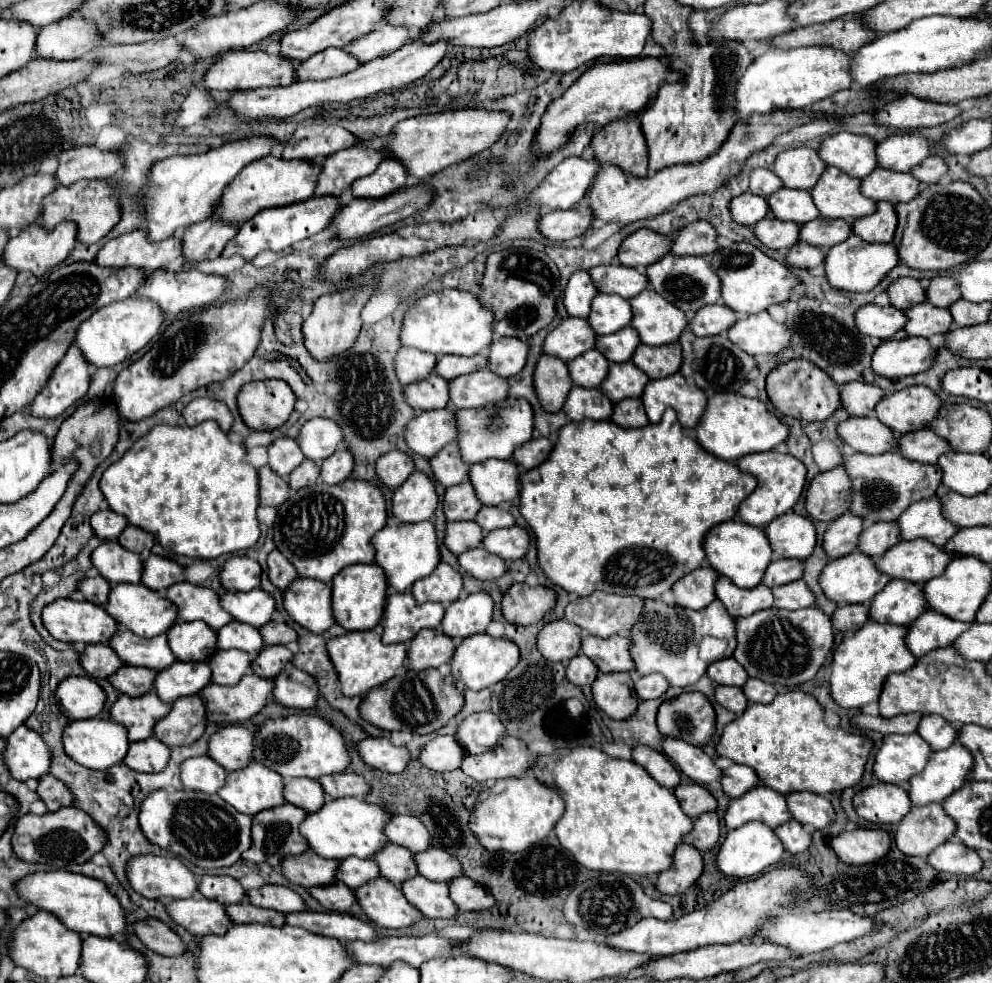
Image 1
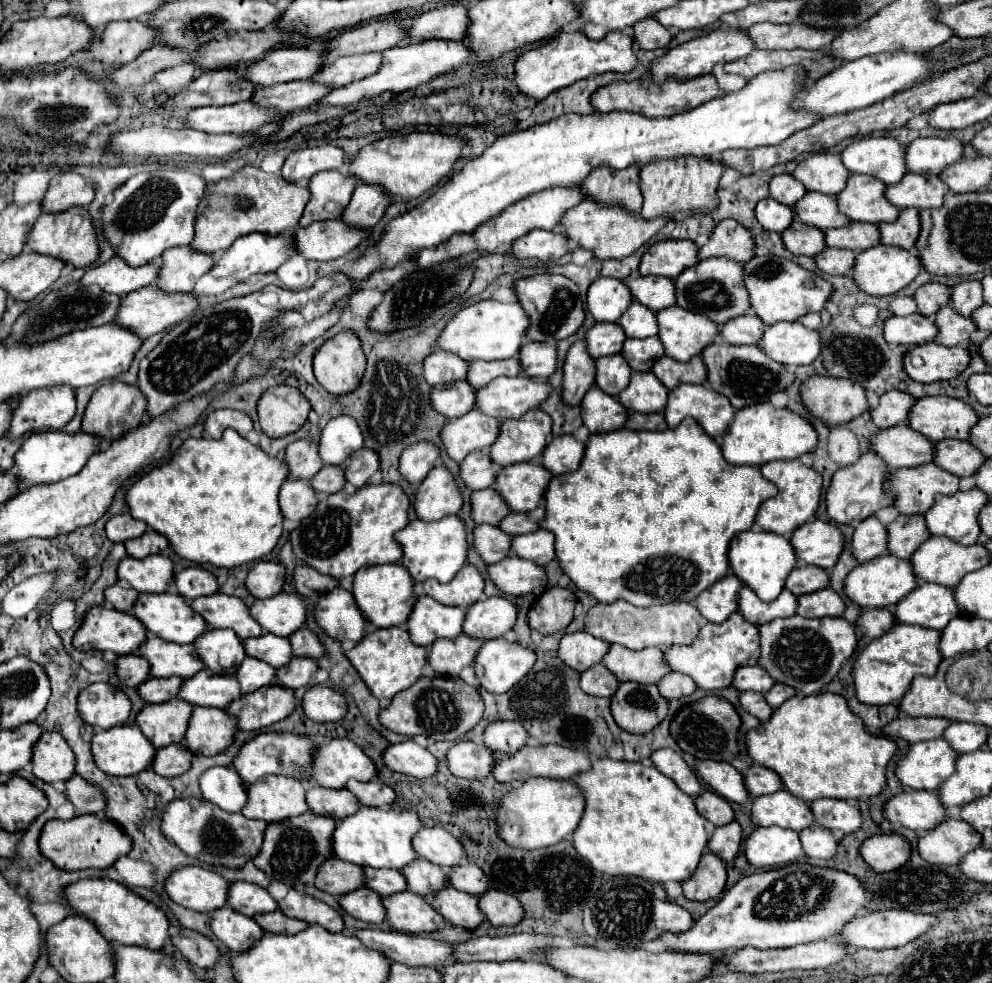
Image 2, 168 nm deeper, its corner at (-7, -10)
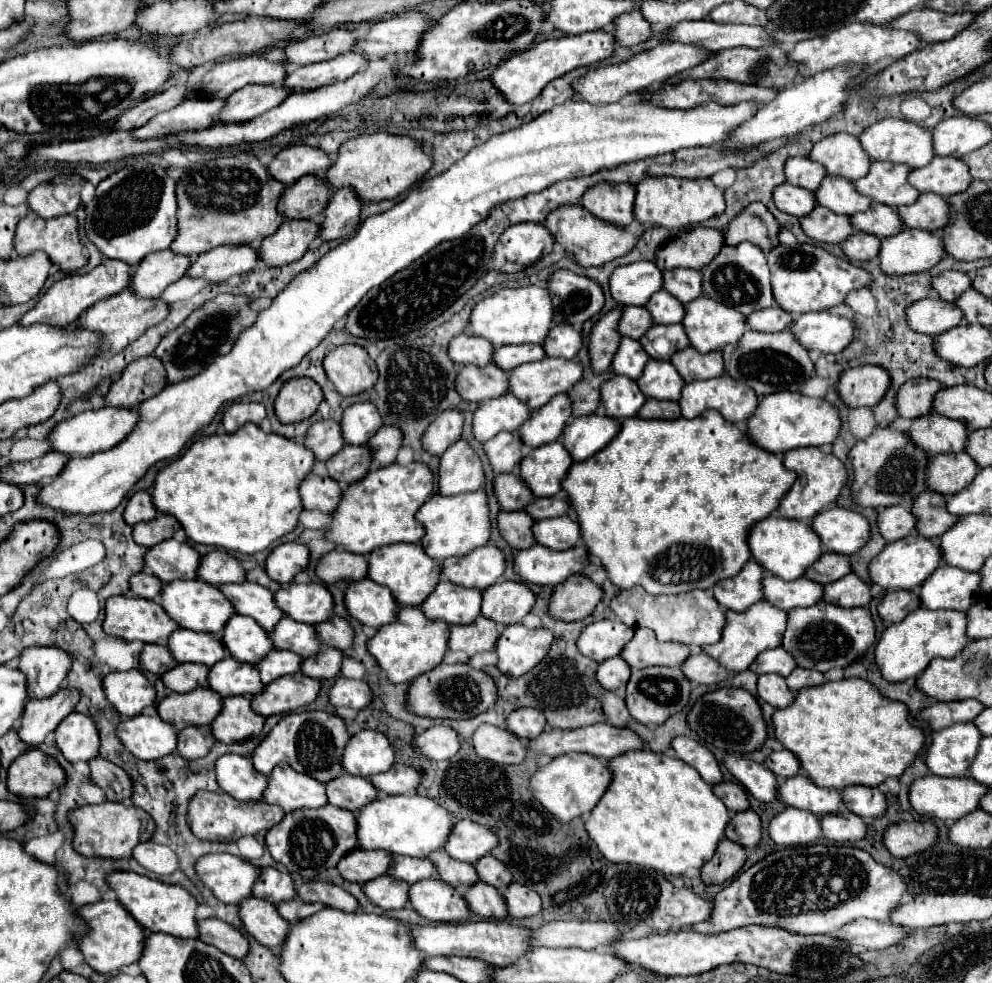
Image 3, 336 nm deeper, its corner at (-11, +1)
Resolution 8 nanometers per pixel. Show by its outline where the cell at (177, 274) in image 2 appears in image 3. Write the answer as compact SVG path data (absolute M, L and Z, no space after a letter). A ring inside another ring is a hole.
M162 250L148 254L130 276L130 290L140 298L158 298L166 286L184 276L190 258Z

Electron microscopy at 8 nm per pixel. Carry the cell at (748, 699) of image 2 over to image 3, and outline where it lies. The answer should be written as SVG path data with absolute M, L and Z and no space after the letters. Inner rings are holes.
M762 674L758 678L758 696L774 708L786 708L796 698L796 694L786 686L786 678L780 674Z

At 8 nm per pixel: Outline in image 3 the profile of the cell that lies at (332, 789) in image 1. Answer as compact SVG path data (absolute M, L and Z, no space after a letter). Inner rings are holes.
M396 764L388 772L374 774L370 782L382 792L382 794L412 794L416 792L420 784L420 772L412 770L410 766Z

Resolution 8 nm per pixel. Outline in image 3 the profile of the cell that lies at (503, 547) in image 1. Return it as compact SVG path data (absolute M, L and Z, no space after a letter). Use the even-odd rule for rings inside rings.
M570 516L540 520L534 524L532 530L534 530L536 542L552 550L568 550L580 542L580 526Z

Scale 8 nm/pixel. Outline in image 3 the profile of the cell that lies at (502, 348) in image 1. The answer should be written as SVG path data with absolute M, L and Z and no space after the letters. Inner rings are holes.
M558 324L550 330L544 350L548 356L562 356L572 360L582 348L582 330L572 328L570 324Z

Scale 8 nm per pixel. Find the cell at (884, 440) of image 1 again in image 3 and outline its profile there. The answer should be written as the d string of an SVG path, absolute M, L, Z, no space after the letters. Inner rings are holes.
M926 414L924 418L916 418L908 430L908 436L918 442L920 448L928 450L930 456L946 454L946 452L962 452L966 448L970 430L964 422L956 422L952 418L940 414Z

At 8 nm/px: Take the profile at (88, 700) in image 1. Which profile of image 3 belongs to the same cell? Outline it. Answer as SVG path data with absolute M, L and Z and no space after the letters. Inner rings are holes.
M136 668L126 672L112 672L104 678L104 690L108 702L122 716L138 716L146 706L152 706L156 700L154 684Z

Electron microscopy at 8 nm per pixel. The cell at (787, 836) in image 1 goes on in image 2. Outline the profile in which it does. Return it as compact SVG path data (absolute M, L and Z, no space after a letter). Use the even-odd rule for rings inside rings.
M810 825L808 829L804 829L800 833L800 843L806 857L812 859L832 859L838 847L838 839L834 837L834 833L818 825Z

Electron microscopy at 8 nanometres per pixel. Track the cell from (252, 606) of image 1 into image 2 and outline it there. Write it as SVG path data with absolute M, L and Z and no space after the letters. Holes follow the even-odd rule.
M278 593L270 599L254 601L250 605L250 615L260 623L266 633L288 637L302 627L306 619L306 609L298 595Z

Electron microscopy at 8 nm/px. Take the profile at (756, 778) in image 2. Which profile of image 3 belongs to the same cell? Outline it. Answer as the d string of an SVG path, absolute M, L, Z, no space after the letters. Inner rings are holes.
M780 750L780 752L772 752L766 762L764 762L768 768L772 768L772 772L778 776L778 778L790 778L790 776L796 776L802 768L800 768L800 762L798 762L798 756L790 750Z

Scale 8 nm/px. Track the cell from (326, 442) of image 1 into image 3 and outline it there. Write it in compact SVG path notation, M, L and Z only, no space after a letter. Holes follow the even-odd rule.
M358 402L344 410L340 426L344 442L360 446L366 444L372 438L372 434L380 430L382 418L372 402Z

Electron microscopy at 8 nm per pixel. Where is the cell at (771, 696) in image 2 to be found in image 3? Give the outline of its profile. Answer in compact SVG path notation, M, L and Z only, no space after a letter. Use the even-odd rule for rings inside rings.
M796 668L788 678L788 688L798 692L802 688L810 688L810 686L818 686L818 684L824 684L826 682L826 676L822 672L816 672L816 670L806 670L806 668Z

